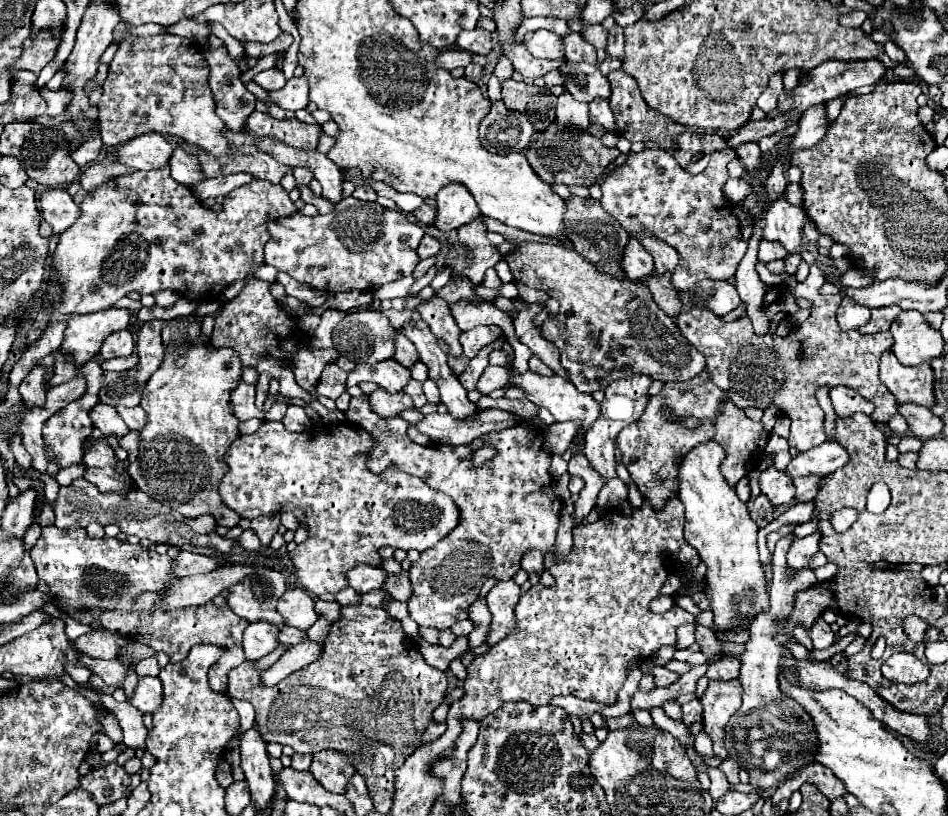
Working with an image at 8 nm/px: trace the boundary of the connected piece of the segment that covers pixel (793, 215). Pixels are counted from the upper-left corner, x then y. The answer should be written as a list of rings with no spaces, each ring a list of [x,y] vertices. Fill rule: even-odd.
[[[780,197],[766,213],[764,239],[778,241],[788,255],[802,249],[802,229],[806,225],[806,213],[800,207],[794,207],[784,197]]]

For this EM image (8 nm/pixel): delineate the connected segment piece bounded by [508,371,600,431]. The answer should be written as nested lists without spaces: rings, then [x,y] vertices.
[[[510,371],[510,385],[514,387],[522,387],[526,389],[526,397],[528,401],[532,401],[538,407],[546,407],[556,421],[578,421],[582,423],[584,431],[588,431],[594,425],[594,419],[598,419],[598,411],[600,411],[600,403],[590,395],[590,393],[582,393],[578,391],[570,381],[564,381],[562,377],[546,377],[546,375],[538,375],[538,373],[524,373],[524,375],[512,375]]]

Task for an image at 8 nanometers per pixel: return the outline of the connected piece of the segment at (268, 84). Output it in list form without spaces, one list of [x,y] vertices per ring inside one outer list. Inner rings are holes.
[[[272,67],[272,69],[268,69],[268,71],[258,73],[252,81],[256,81],[258,85],[262,85],[266,91],[282,89],[282,87],[284,87],[284,83],[286,83],[284,73],[282,73],[282,69],[278,69],[278,67]]]

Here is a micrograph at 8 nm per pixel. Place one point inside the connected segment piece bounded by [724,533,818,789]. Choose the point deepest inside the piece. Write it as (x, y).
(771, 737)

